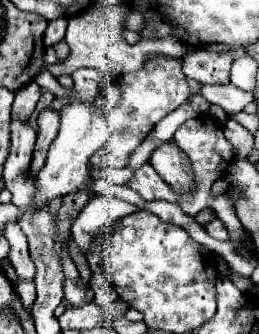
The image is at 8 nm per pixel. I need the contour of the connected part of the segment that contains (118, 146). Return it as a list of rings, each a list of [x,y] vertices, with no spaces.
[[[148,57],[140,71],[122,75],[120,89],[122,97],[116,105],[102,105],[96,101],[96,107],[112,123],[112,135],[98,149],[98,153],[92,155],[90,159],[92,167],[116,167],[116,169],[126,167],[130,163],[132,151],[148,137],[152,127],[170,111],[188,103],[192,97],[186,77],[182,73],[182,59],[172,57]]]

